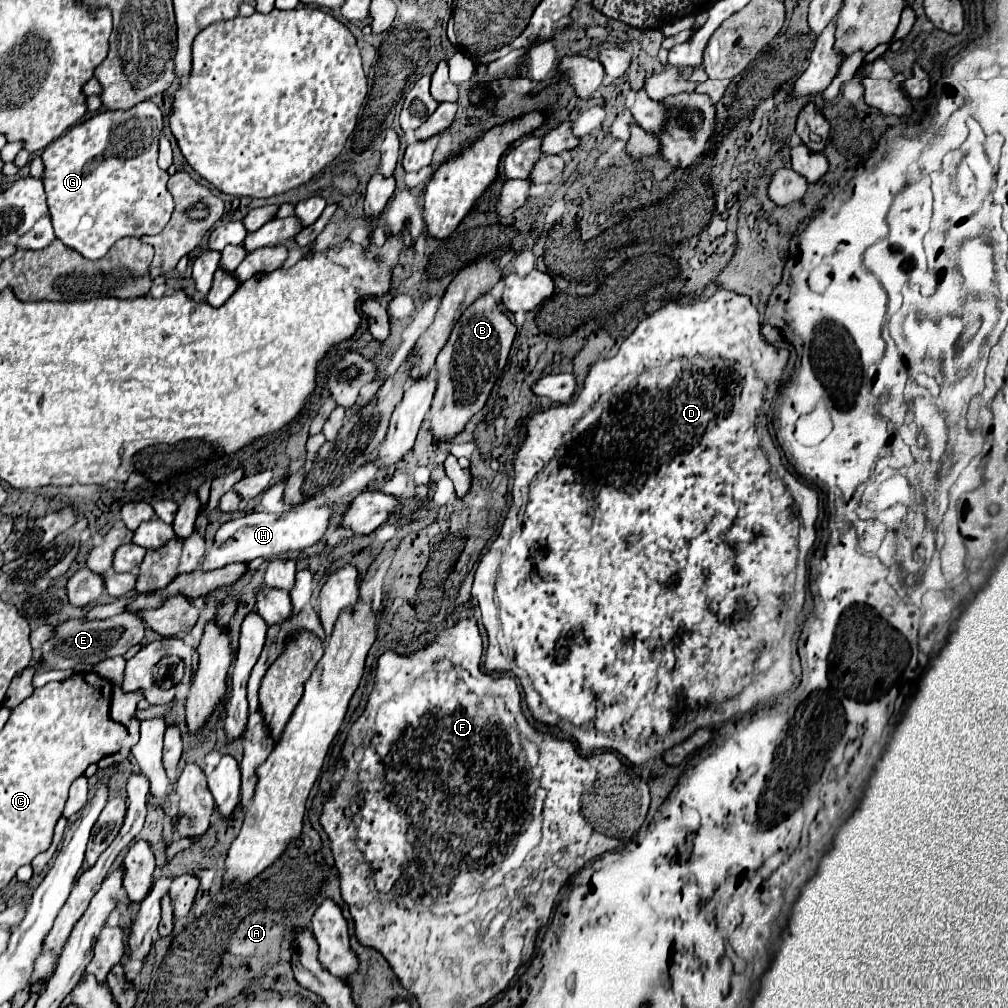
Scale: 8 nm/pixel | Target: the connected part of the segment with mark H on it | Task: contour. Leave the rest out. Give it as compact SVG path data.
M303 506L295 512L283 512L283 514L267 514L267 512L251 512L237 520L225 522L215 538L213 548L205 554L201 562L201 570L217 570L233 562L249 562L253 558L265 558L269 556L281 556L287 558L291 554L297 554L299 550L317 544L317 540L327 530L331 518L329 506Z

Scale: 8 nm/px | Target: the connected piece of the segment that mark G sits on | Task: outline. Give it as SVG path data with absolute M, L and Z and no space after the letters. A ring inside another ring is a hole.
M145 100L129 110L99 110L89 120L75 124L43 154L43 186L47 204L55 228L55 236L69 248L77 250L87 260L97 260L125 236L159 234L171 218L173 196L167 190L169 174L157 166L157 144L163 130L163 114L151 102Z

